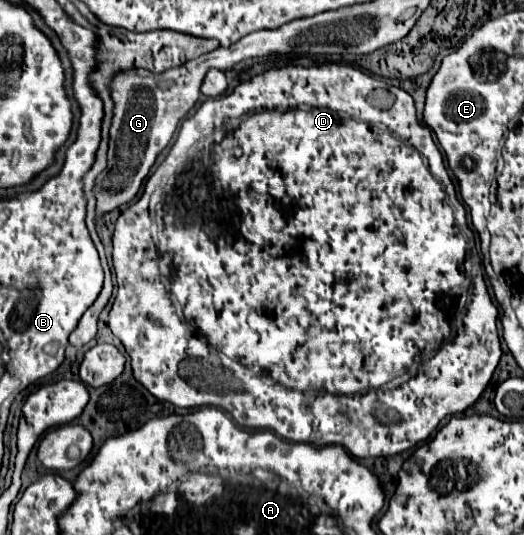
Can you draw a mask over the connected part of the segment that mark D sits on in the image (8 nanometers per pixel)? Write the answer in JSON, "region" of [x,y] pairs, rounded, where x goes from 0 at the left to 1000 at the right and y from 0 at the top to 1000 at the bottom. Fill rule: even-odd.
{"region":[[[618,116],[616,121],[597,121],[597,125],[574,125],[574,121],[548,121],[548,125],[532,125],[532,129],[513,129],[498,140],[487,140],[483,148],[456,155],[437,178],[414,181],[414,185],[395,185],[376,207],[372,215],[365,215],[361,222],[349,226],[338,264],[330,267],[323,290],[313,303],[300,314],[292,325],[302,325],[307,333],[307,368],[296,383],[296,406],[288,409],[288,383],[284,383],[284,368],[292,357],[292,346],[281,346],[273,368],[265,376],[246,383],[223,409],[219,417],[219,436],[216,436],[216,503],[223,514],[223,551],[216,563],[216,574],[208,581],[208,615],[212,622],[235,641],[246,671],[250,671],[250,686],[254,686],[254,701],[258,708],[284,731],[292,735],[300,746],[319,750],[334,761],[345,764],[368,764],[368,761],[418,761],[429,764],[433,772],[445,776],[445,783],[460,794],[462,800],[494,802],[494,806],[525,806],[525,813],[540,813],[540,821],[555,821],[567,828],[590,828],[597,836],[624,836],[624,832],[651,832],[655,839],[662,839],[674,854],[685,858],[700,858],[700,854],[739,854],[739,850],[758,850],[765,843],[777,843],[807,824],[819,821],[819,813],[834,802],[834,794],[868,772],[884,772],[891,761],[899,761],[918,735],[926,731],[926,723],[937,712],[937,701],[960,664],[956,656],[956,641],[952,641],[952,622],[948,622],[948,574],[941,570],[937,555],[926,536],[926,525],[918,525],[918,533],[910,536],[910,548],[903,548],[899,566],[895,566],[895,518],[887,510],[887,477],[891,477],[891,450],[880,439],[876,424],[868,421],[868,402],[865,391],[853,383],[849,368],[853,361],[845,357],[845,338],[861,338],[855,320],[847,307],[847,297],[842,293],[842,282],[834,279],[834,271],[826,267],[823,256],[823,241],[815,234],[807,234],[796,222],[796,204],[792,204],[792,189],[788,181],[765,166],[754,163],[746,155],[739,155],[735,148],[719,148],[681,125],[670,121],[647,121],[639,116]],[[323,510],[323,544],[334,551],[338,566],[349,578],[349,596],[338,593],[334,585],[334,570],[323,559],[323,548],[315,540],[315,514]],[[422,701],[441,701],[441,708],[452,716],[452,727],[441,731],[433,727],[418,705]],[[723,821],[754,821],[754,828],[731,828],[731,836],[723,836]]]}

